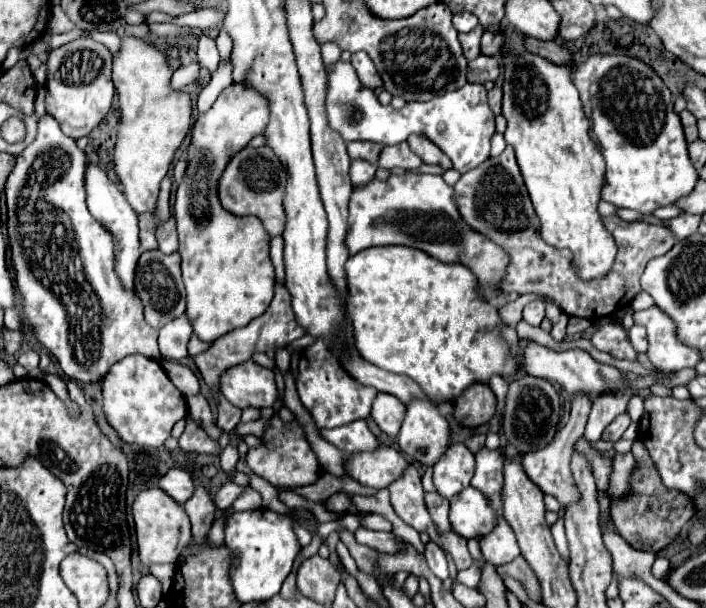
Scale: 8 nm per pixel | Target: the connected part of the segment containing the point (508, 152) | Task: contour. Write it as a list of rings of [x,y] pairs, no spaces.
[[[506,147],[502,155],[490,157],[468,173],[464,173],[454,185],[454,199],[458,203],[458,213],[470,225],[472,231],[486,235],[490,241],[498,243],[510,257],[506,275],[500,281],[500,289],[508,293],[542,293],[556,301],[556,305],[576,317],[586,317],[596,321],[600,317],[610,317],[616,311],[628,307],[628,303],[642,291],[640,277],[650,259],[668,253],[676,239],[672,231],[664,225],[654,223],[628,223],[620,217],[602,217],[604,227],[612,233],[618,253],[614,259],[614,267],[608,271],[606,279],[594,279],[594,283],[582,283],[578,275],[574,275],[572,253],[560,251],[548,245],[540,235],[540,221],[528,197],[526,185],[522,181],[514,149]]]

